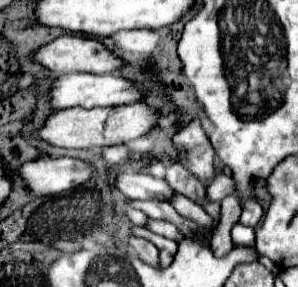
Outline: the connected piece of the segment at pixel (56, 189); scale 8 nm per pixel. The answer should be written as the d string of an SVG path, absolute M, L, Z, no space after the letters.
M40 157L38 161L28 161L16 169L22 177L28 195L58 195L86 183L92 175L90 165L70 157Z

